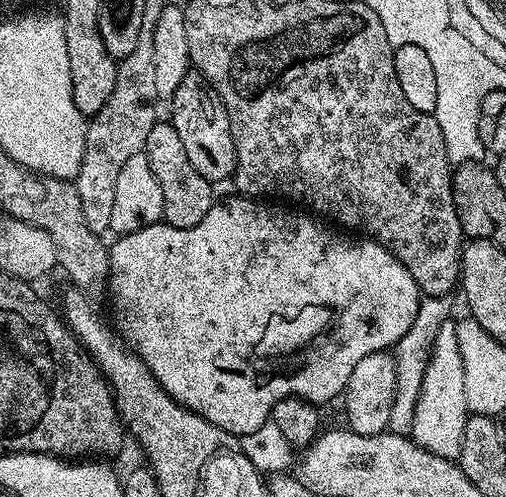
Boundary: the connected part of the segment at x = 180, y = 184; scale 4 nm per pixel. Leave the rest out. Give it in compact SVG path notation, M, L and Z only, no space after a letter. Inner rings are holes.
M161 119L151 127L147 135L144 150L151 163L151 171L155 171L155 179L159 179L159 187L163 187L163 221L171 227L186 229L195 227L195 223L203 220L203 215L211 211L215 203L213 197L214 182L203 179L195 167L191 167L191 159L187 159L187 151L179 139L179 131L175 131L172 120Z

